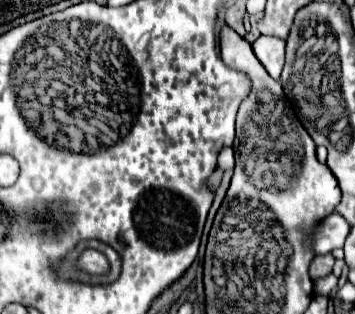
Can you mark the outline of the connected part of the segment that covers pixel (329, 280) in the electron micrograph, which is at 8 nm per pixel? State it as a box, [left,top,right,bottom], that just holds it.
[314,273,338,295]

